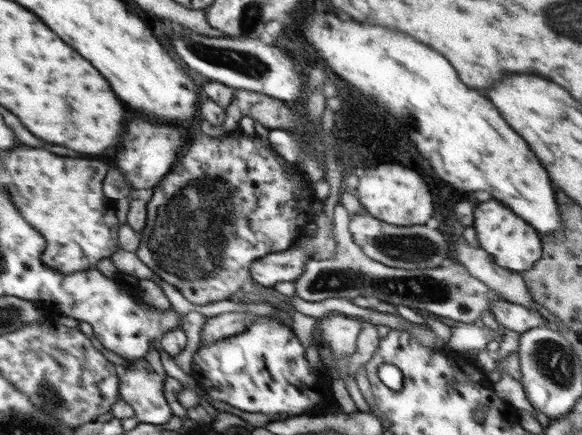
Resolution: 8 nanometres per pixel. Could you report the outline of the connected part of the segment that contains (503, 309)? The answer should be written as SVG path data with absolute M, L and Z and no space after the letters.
M508 300L492 302L491 314L503 328L523 333L534 327L544 327L544 318L538 311Z

